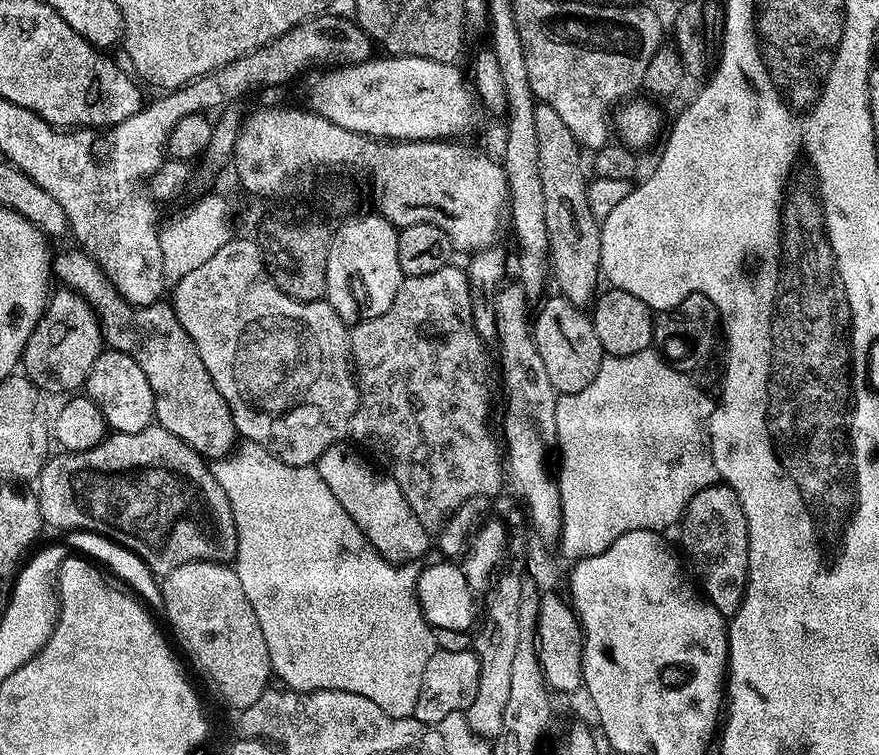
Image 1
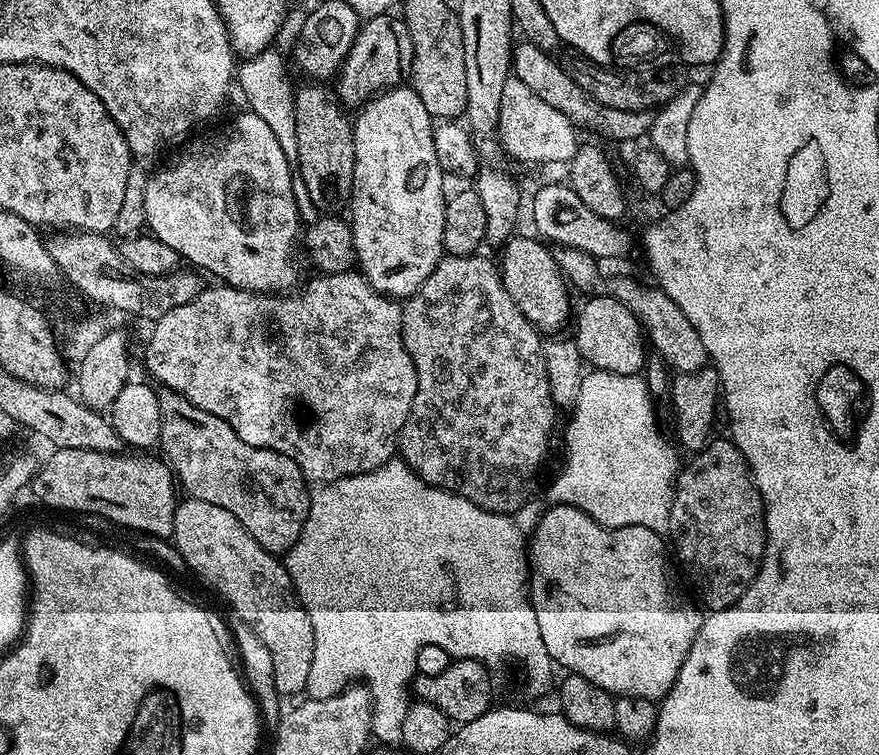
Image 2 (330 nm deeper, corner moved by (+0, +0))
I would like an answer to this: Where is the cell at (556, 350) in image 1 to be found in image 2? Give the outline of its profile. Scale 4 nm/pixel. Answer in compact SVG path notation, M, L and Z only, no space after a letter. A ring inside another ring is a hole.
M517 234L503 245L504 257L498 260L500 277L504 279L506 294L514 298L514 306L526 314L526 318L541 334L556 334L564 323L569 323L574 312L572 300L568 297L570 285L564 272L558 266L553 249L535 235Z

